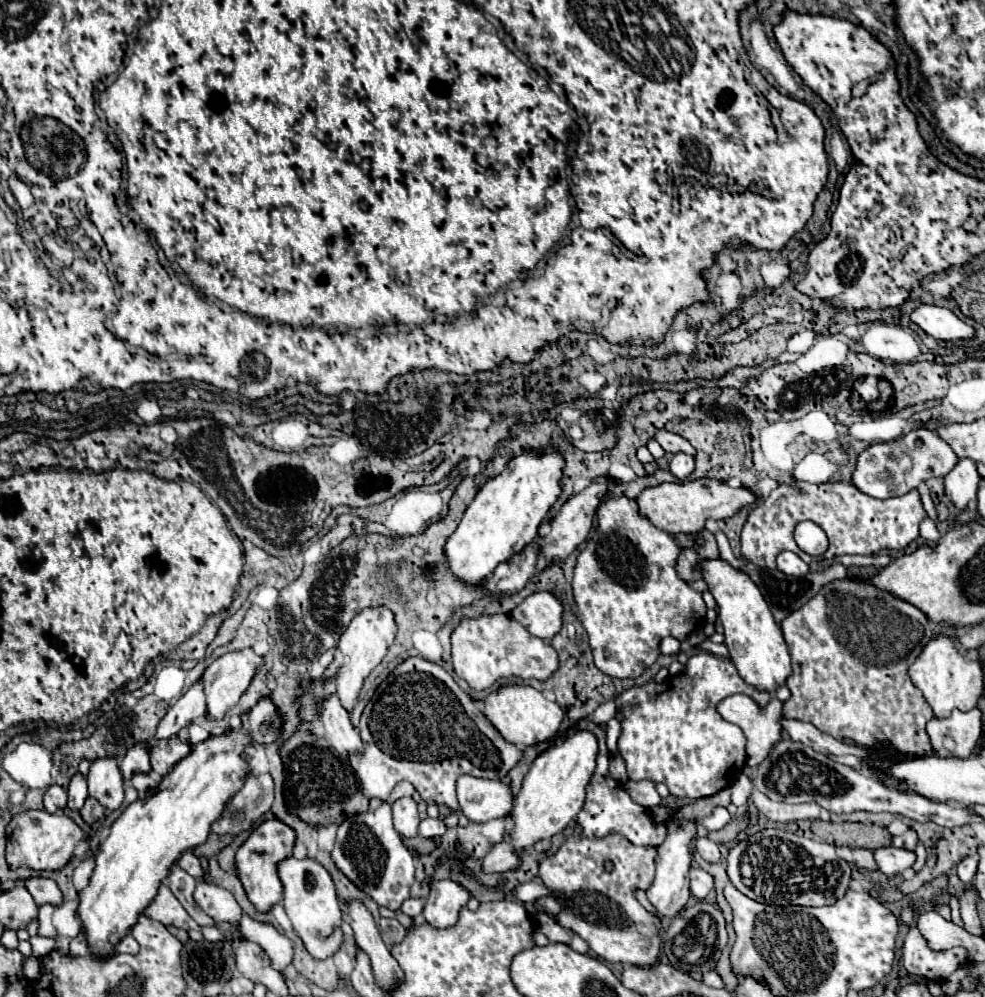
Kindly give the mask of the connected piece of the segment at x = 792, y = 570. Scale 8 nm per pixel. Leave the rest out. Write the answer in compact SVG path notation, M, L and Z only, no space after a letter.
M791 551L779 553L777 567L779 567L779 571L783 571L787 575L807 575L809 573L809 565L799 555L795 555Z

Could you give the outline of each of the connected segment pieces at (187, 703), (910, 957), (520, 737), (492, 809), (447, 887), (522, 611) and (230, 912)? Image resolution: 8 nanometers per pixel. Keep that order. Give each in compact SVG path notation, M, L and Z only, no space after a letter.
M197 681L185 691L185 695L179 697L175 705L169 707L165 717L159 721L153 739L171 739L179 733L179 729L189 727L195 719L203 715L205 715L205 697L203 687Z
M915 927L909 929L901 951L903 967L929 981L945 981L957 967L969 961L965 947L953 947L947 953L931 953L931 949L927 949L927 941L919 937L919 929Z
M509 685L501 687L485 699L485 717L495 725L495 729L513 745L529 747L551 739L563 721L563 711L555 701L545 699L545 695L529 685Z
M471 775L457 779L457 801L473 823L487 823L511 811L511 789L505 781L487 781Z
M437 881L431 887L431 893L427 897L427 905L423 909L425 921L435 929L447 929L453 927L459 919L461 907L467 905L469 893L465 889L459 889L453 881Z
M533 593L527 599L523 599L521 605L517 605L511 615L535 637L549 641L559 633L561 629L561 617L563 617L563 605L561 601L547 593Z
M197 881L197 889L195 889L195 901L199 903L199 907L215 921L215 923L231 923L235 925L235 935L245 941L241 929L239 929L239 921L241 921L241 907L237 905L235 897L217 885L205 883L205 881Z

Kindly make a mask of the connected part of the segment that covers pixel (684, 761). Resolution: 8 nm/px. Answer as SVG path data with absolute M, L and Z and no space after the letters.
M705 651L691 655L685 671L679 675L671 675L661 683L651 679L645 685L625 689L615 703L623 715L619 753L629 779L665 783L671 795L689 799L709 797L729 787L745 767L747 739L737 725L723 721L715 707L735 693L749 695L759 707L771 701L769 693L751 689L731 661L723 661Z

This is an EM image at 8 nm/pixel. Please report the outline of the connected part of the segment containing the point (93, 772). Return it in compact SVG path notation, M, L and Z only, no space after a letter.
M105 757L93 761L87 775L87 785L89 797L97 799L107 811L115 811L123 803L123 777L119 773L117 759Z

